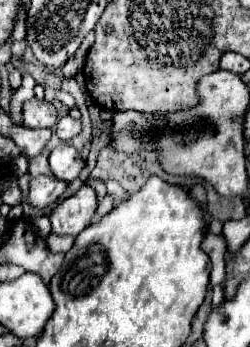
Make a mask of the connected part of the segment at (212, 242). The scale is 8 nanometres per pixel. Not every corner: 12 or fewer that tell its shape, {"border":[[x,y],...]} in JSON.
{"border":[[207,234],[203,250],[211,258],[211,286],[225,278],[227,240]]}

